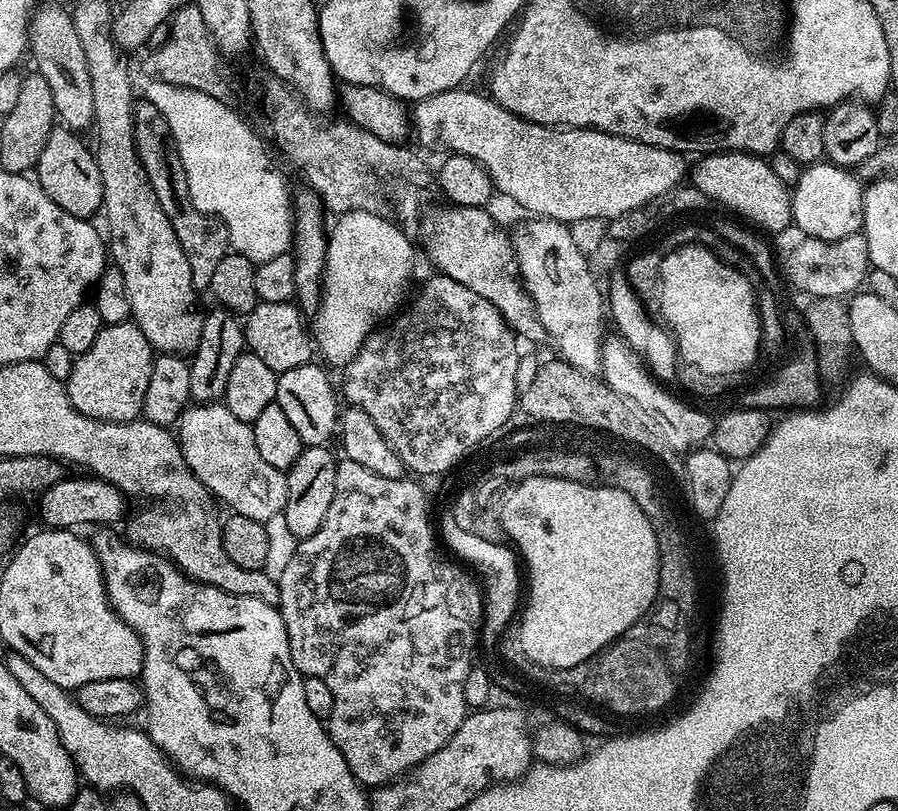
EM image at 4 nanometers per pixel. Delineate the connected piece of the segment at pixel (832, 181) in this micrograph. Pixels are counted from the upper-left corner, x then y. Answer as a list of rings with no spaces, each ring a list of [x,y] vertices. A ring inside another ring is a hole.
[[[831,162],[809,164],[801,171],[792,193],[792,224],[816,239],[840,240],[864,226],[864,188],[847,168]]]

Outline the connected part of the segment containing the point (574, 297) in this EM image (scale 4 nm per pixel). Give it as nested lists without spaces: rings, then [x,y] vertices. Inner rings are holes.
[[[543,218],[528,221],[514,232],[516,271],[540,315],[547,339],[552,339],[560,347],[559,355],[580,372],[599,373],[600,348],[606,339],[606,300],[591,277],[589,257],[574,244],[567,223]]]

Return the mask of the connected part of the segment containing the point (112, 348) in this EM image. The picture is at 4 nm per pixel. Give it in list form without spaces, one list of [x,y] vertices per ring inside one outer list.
[[[106,324],[98,338],[94,338],[94,346],[72,361],[66,381],[68,401],[95,420],[126,422],[137,419],[144,411],[153,359],[154,350],[136,324]]]

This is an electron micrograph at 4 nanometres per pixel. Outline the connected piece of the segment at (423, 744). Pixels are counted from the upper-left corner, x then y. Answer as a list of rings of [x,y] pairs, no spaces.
[[[326,516],[322,526],[318,526],[314,534],[299,541],[296,553],[287,563],[278,583],[278,607],[290,642],[290,658],[301,676],[322,679],[330,694],[334,694],[334,710],[326,722],[326,727],[334,746],[338,746],[338,750],[346,758],[346,766],[350,766],[357,782],[369,789],[389,784],[391,780],[398,779],[426,758],[430,758],[430,754],[442,750],[442,746],[446,746],[446,742],[454,738],[458,726],[462,726],[464,717],[470,711],[464,697],[464,683],[466,674],[474,667],[472,647],[477,647],[478,636],[473,625],[462,621],[448,608],[448,603],[444,604],[444,596],[440,596],[440,584],[432,580],[432,568],[428,568],[428,560],[424,560],[420,552],[412,552],[412,548],[404,548],[404,544],[396,544],[396,548],[380,548],[376,540],[364,540],[364,536],[360,536],[360,528],[356,528],[356,516]]]

